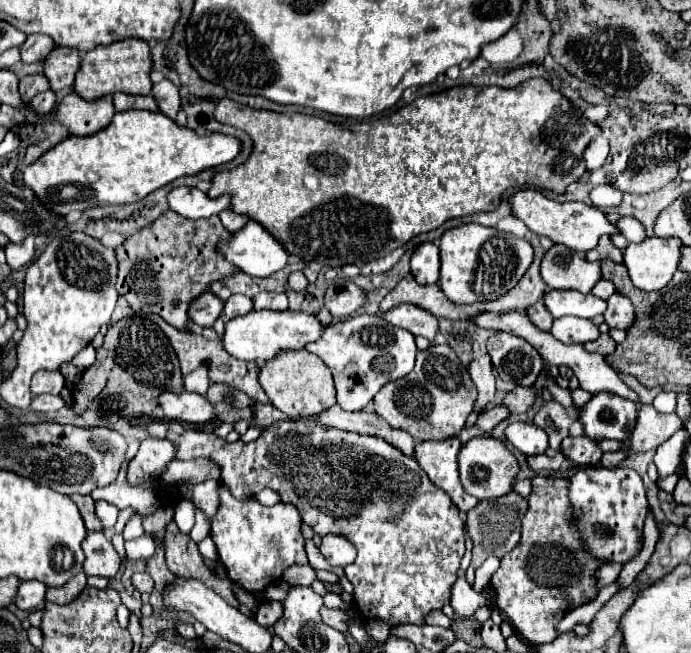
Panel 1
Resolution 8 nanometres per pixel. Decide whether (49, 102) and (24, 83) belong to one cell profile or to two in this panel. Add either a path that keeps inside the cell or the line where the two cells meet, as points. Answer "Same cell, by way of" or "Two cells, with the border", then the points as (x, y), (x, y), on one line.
Two cells, with the border (28, 101), (31, 101), (37, 94), (46, 92), (50, 89)

